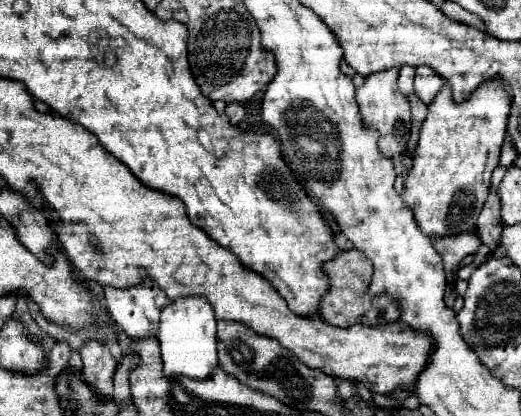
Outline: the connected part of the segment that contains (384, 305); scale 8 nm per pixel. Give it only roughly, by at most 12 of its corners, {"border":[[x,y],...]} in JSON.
{"border":[[342,251],[326,263],[320,315],[336,327],[398,321],[390,295],[368,295],[372,263]]}

